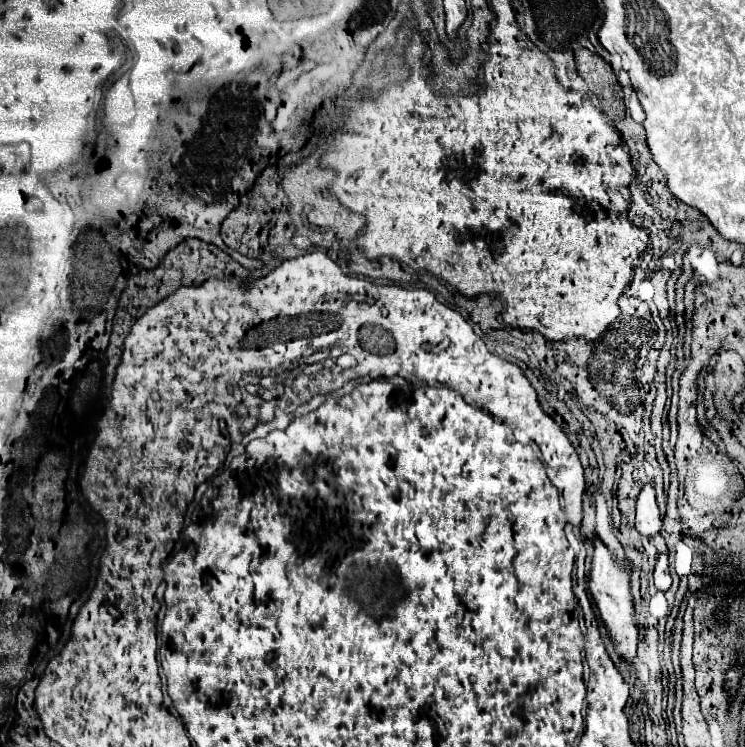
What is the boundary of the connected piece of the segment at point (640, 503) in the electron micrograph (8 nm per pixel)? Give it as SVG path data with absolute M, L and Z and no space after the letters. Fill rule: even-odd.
M645 484L637 498L635 528L639 534L643 534L647 538L659 536L663 530L663 516L659 512L659 506L655 500L655 488L651 484Z

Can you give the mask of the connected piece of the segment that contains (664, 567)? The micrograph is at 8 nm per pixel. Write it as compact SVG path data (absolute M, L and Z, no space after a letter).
M661 554L657 558L655 570L653 570L653 580L655 580L655 588L665 592L671 586L671 572L669 572L669 560L667 554Z

